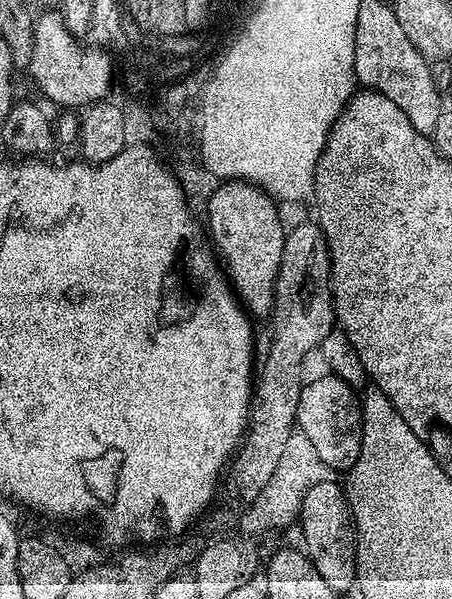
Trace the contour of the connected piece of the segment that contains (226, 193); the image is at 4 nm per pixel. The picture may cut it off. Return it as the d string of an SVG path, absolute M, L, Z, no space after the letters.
M224 180L215 187L204 209L211 245L224 265L239 301L254 316L267 315L273 309L275 278L286 233L277 207L273 196L250 181Z

